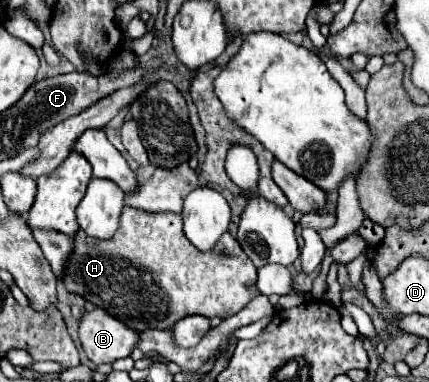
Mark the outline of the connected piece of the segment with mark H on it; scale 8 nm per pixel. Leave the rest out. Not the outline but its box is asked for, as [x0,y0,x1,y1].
[61,207,259,331]

